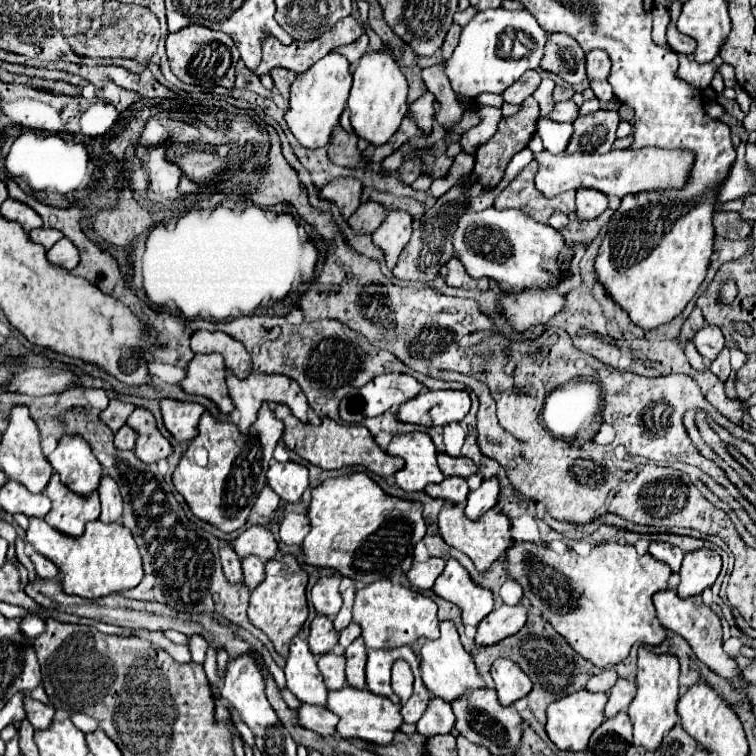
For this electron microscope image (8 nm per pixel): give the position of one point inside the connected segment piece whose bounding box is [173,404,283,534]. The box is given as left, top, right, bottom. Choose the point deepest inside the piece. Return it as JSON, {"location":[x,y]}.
{"location":[221,490]}

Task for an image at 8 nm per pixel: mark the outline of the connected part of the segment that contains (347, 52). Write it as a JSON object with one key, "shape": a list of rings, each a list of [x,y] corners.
{"shape":[[[363,34],[359,40],[355,40],[353,44],[347,44],[347,46],[341,46],[341,48],[337,48],[335,52],[339,52],[339,54],[343,54],[347,60],[349,60],[349,64],[353,64],[353,62],[357,62],[363,54],[365,54],[365,50],[367,50],[367,44],[369,44],[369,38],[367,38],[367,34]]]}

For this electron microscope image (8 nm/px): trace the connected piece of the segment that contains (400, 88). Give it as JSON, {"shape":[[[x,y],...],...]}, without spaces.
{"shape":[[[389,50],[373,52],[371,56],[363,56],[353,72],[353,86],[349,94],[349,110],[351,110],[351,126],[355,134],[367,140],[373,146],[385,144],[399,128],[403,116],[409,110],[407,104],[407,80],[401,74],[393,54]]]}

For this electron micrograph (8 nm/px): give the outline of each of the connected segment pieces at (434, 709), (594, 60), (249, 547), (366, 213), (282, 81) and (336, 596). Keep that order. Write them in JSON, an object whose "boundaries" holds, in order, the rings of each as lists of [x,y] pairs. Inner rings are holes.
{"boundaries":[[[[437,698],[429,702],[425,716],[417,722],[417,732],[425,738],[433,738],[437,734],[449,734],[455,726],[455,714],[451,712],[451,704],[445,704]]],[[[591,50],[591,52],[587,52],[587,78],[607,80],[609,70],[611,70],[609,54],[605,54],[603,50]]],[[[251,526],[245,532],[237,536],[237,540],[231,544],[239,560],[245,560],[249,556],[257,556],[263,562],[269,562],[277,556],[277,542],[273,534],[265,526]]],[[[365,202],[357,208],[357,212],[347,222],[353,228],[353,232],[373,234],[381,226],[381,222],[385,220],[385,214],[387,214],[387,210],[381,204]]],[[[271,68],[271,70],[269,70],[269,76],[273,78],[275,88],[277,88],[277,90],[283,94],[283,98],[287,100],[287,98],[289,98],[289,86],[293,84],[295,74],[289,72],[289,70],[285,70],[285,68]]],[[[331,576],[331,578],[319,578],[317,584],[311,590],[313,594],[313,606],[315,612],[321,616],[329,616],[335,618],[337,612],[341,610],[341,594],[339,594],[339,578]]]]}

